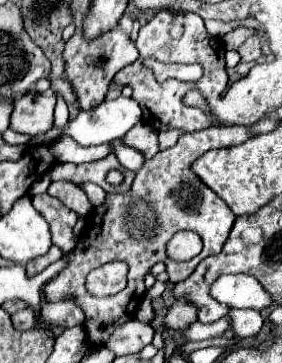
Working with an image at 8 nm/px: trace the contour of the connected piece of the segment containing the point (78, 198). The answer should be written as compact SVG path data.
M51 182L51 186L47 188L47 194L53 198L57 196L57 200L61 200L67 208L77 212L79 216L85 216L93 210L87 194L81 188L73 186L71 182Z

